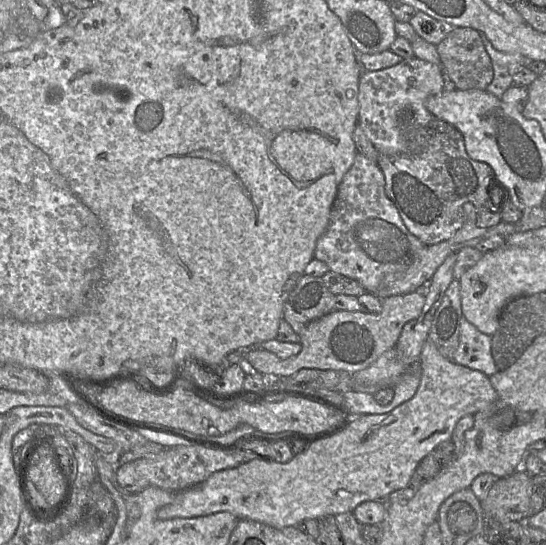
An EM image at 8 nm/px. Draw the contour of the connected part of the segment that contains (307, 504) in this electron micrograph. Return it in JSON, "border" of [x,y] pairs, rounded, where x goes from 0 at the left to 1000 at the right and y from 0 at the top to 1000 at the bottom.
{"border":[[[786,622],[777,628],[767,670],[771,695],[760,725],[718,754],[648,763],[632,789],[573,813],[527,850],[463,842],[430,859],[394,866],[366,888],[324,903],[317,921],[289,936],[289,952],[357,950],[419,939],[436,954],[460,954],[515,971],[540,967],[560,952],[582,954],[603,945],[614,949],[625,941],[645,941],[665,921],[705,917],[718,903],[742,897],[764,853],[804,815],[826,806],[844,767],[888,754],[907,743],[912,730],[896,690],[813,655]]]}

